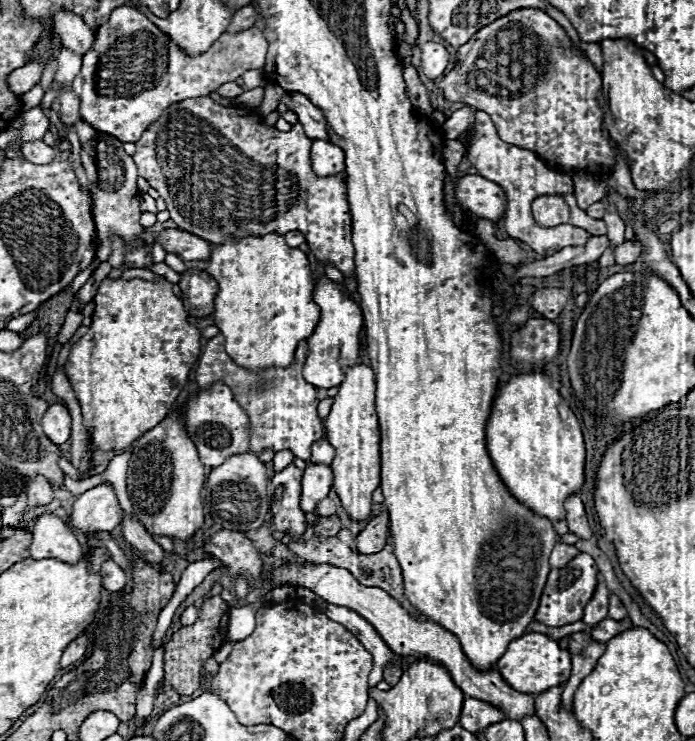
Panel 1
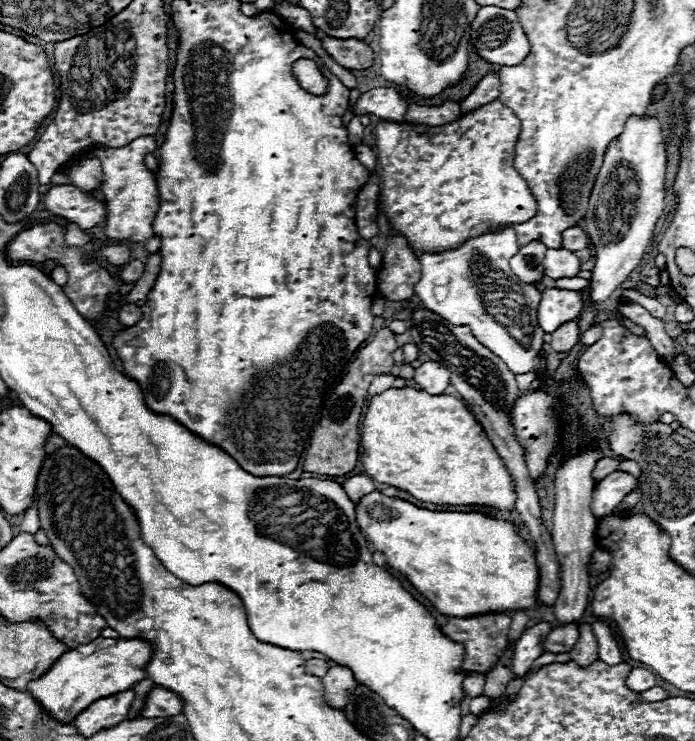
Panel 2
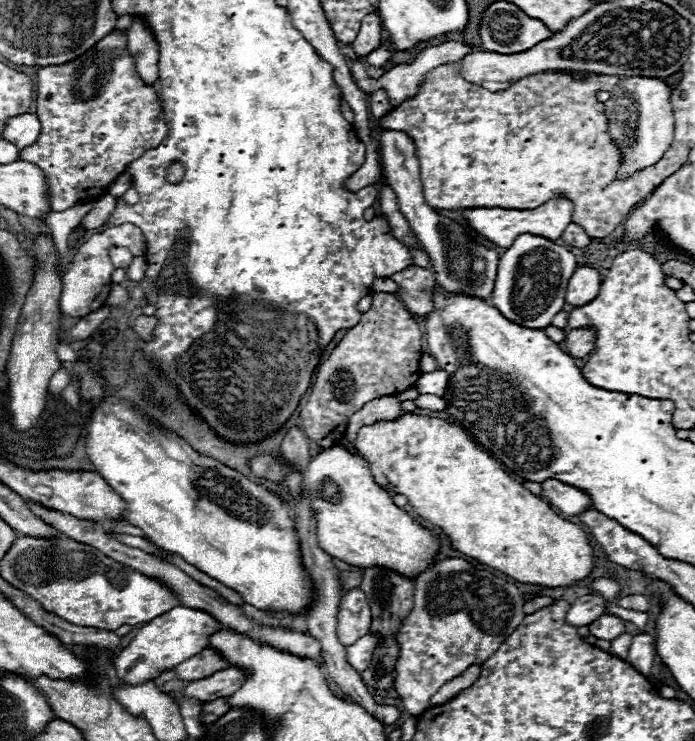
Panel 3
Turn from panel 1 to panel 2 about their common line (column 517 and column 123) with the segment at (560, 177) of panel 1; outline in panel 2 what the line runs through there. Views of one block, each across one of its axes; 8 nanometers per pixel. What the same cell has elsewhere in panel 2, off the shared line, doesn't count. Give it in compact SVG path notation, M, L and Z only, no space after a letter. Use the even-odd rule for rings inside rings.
M142 136L122 148L108 148L98 144L96 156L102 162L102 194L108 206L108 218L104 222L106 236L114 240L134 240L144 242L152 236L152 220L160 206L156 174L146 168L144 156L158 148L154 136Z

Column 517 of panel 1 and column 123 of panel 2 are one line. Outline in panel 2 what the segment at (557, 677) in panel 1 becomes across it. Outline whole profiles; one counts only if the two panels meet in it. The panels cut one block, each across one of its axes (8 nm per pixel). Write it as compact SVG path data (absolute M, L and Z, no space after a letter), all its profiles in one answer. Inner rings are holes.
M96 638L94 642L76 646L62 654L58 662L38 680L30 682L26 690L30 696L62 724L72 724L74 718L86 710L92 702L132 688L146 678L146 664L152 656L152 648L140 638Z

